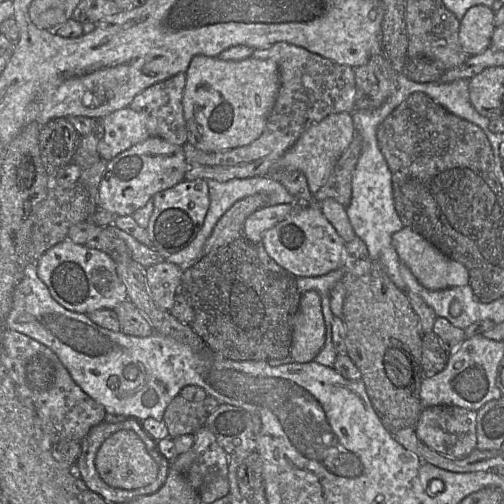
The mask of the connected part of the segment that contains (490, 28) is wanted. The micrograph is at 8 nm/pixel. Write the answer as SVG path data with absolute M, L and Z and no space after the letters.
M475 5L461 19L459 41L470 56L480 54L491 46L491 38L496 28L494 14L490 7Z

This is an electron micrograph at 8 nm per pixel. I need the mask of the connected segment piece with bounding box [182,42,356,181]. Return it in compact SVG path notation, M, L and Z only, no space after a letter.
M278 42L266 49L255 49L251 57L257 59L271 59L279 67L280 90L275 105L268 117L262 135L252 143L228 150L204 152L189 142L182 145L187 163L185 180L216 180L228 181L235 178L249 178L255 176L274 176L272 173L283 155L297 142L301 135L313 125L321 122L332 114L353 113L356 109L356 84L354 68L338 64L302 47L286 42Z

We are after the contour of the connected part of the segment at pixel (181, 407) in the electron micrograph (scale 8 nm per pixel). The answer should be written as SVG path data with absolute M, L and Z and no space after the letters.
M179 394L167 406L162 421L172 438L186 434L194 435L206 426L208 417L218 406L218 401L211 395L202 401L192 402Z

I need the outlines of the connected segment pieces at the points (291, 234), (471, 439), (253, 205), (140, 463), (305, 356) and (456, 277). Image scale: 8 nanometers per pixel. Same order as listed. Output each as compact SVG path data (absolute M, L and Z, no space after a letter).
M313 199L299 208L274 227L267 230L261 243L267 254L281 268L293 277L317 277L342 268L346 257L346 242L323 216L319 203Z
M437 405L423 409L415 426L418 438L437 453L463 459L477 448L477 411L454 405Z
M254 194L235 202L216 223L204 245L204 254L210 253L243 236L244 223L257 209L267 206L265 194Z
M132 430L117 431L116 433L108 437L97 452L95 466L97 472L105 483L107 483L111 487L125 490L134 490L148 486L153 483L158 476L158 464L148 453L144 442Z
M308 291L301 295L298 310L292 320L292 329L290 356L293 362L314 361L326 340L321 297L317 292Z
M403 227L402 230L394 233L392 245L402 263L411 270L418 282L425 288L442 290L454 286L469 285L469 273L464 265L443 254L411 228Z

